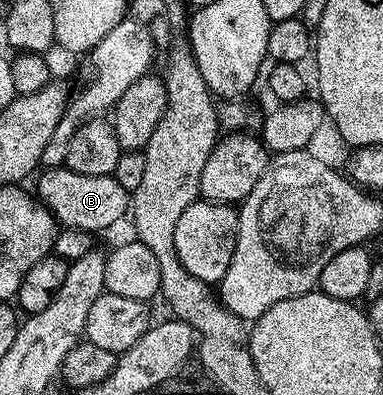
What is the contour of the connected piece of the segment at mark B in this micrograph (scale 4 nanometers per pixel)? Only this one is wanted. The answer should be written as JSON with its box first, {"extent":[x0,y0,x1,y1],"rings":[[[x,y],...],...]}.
{"extent":[37,165,132,233],"rings":[[[63,165],[43,170],[37,179],[37,198],[53,213],[55,220],[63,228],[71,227],[91,233],[106,231],[113,223],[120,222],[125,215],[127,218],[132,207],[131,192],[126,191],[124,185],[120,185],[120,181],[116,181],[113,175],[85,175],[69,171]]]}

